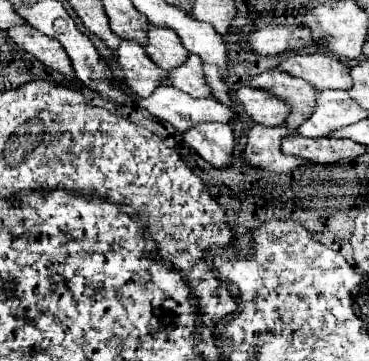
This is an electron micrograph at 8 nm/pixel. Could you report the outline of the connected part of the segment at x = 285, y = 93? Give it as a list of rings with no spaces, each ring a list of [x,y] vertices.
[[[275,69],[273,71],[265,71],[265,73],[259,73],[253,79],[249,79],[245,83],[245,87],[267,91],[269,95],[279,97],[287,105],[291,105],[293,111],[285,119],[285,125],[291,131],[295,131],[297,125],[309,113],[313,113],[313,93],[315,93],[315,89],[309,83],[305,83],[305,81],[289,77],[287,73],[281,73],[281,71],[275,71]]]

